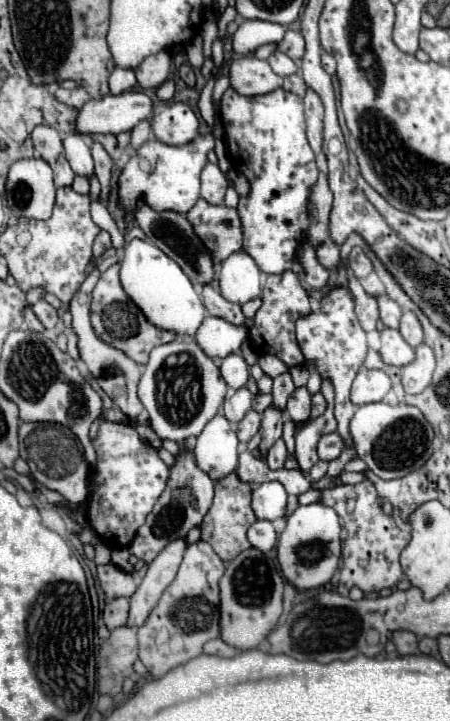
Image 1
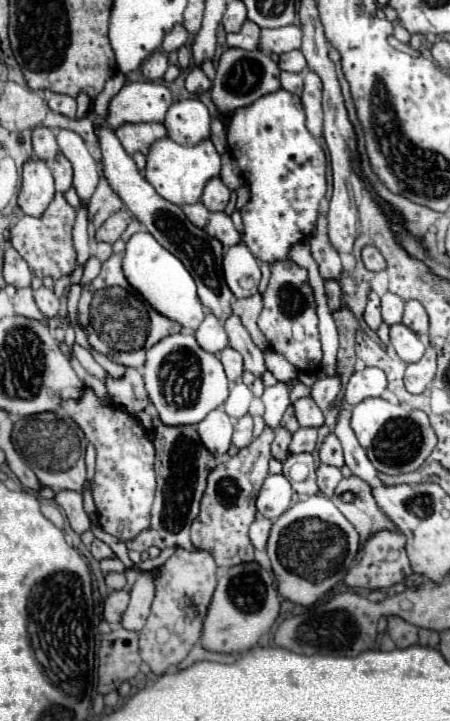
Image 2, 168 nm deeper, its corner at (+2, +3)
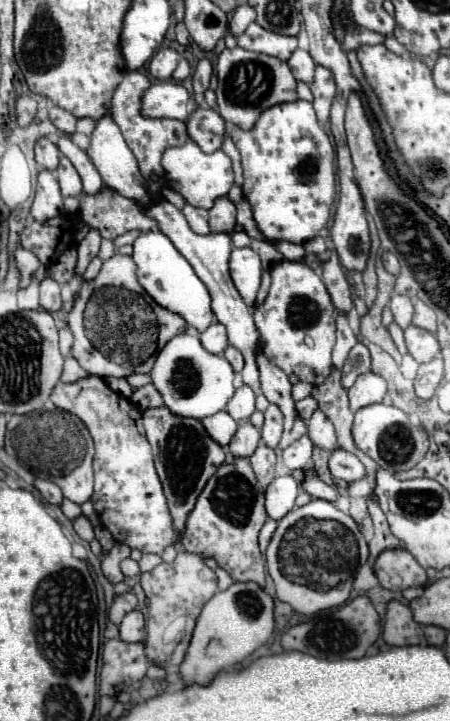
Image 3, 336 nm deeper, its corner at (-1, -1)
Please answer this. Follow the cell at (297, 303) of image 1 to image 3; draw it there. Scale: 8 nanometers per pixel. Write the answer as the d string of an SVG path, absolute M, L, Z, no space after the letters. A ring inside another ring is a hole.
M278 262L264 304L254 308L254 324L262 336L264 354L286 374L296 374L308 384L322 384L332 370L332 348L336 342L334 304L322 278L306 262Z

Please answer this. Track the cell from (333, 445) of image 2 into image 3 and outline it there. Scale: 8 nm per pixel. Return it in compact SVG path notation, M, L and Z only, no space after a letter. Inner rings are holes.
M336 448L330 454L328 468L330 468L330 474L334 478L342 478L346 482L354 482L354 480L360 480L360 478L366 476L364 464L354 454L350 454L350 452L342 450L342 448Z

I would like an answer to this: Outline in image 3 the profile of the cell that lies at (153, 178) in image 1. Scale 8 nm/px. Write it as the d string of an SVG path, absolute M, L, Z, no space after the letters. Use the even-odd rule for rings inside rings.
M188 140L184 146L168 148L162 154L162 168L164 168L168 188L182 194L190 206L198 206L198 208L210 208L214 200L226 196L234 184L230 158L222 150L206 154L192 140Z

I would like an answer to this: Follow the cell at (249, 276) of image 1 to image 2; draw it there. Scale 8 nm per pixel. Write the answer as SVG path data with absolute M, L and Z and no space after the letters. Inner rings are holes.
M243 242L225 250L223 272L227 286L231 288L235 298L247 298L257 294L257 286L261 280L259 260L249 252Z

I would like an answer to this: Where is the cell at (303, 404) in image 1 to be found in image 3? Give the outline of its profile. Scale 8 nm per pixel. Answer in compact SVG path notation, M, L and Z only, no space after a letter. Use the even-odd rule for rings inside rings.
M314 410L312 418L308 420L308 436L320 448L326 448L326 450L336 448L334 426L332 426L332 422L326 418L326 414L322 410Z

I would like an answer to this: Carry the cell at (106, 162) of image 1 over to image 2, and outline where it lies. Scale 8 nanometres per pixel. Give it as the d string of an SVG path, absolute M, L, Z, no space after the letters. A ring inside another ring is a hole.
M101 176L99 186L91 198L91 204L87 206L87 210L89 210L89 242L95 242L95 232L99 230L103 220L107 220L107 216L111 216L111 212L117 212L119 208L125 208L125 204L119 200L119 196L115 196L115 192L107 184L107 180Z

